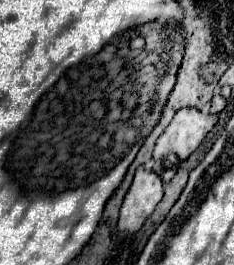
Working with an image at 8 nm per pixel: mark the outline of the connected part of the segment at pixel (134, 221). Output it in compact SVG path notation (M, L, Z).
M138 166L134 172L132 186L122 202L118 230L138 232L142 224L150 218L156 204L164 196L162 178L148 166Z

